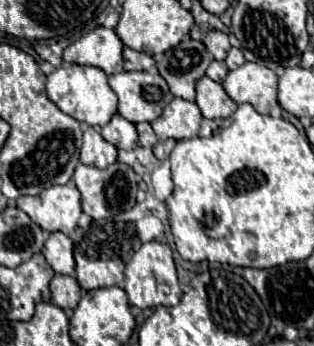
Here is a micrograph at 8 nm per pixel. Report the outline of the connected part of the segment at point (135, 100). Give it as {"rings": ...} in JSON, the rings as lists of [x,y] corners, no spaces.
{"rings":[[[122,71],[118,75],[110,75],[108,83],[118,95],[118,113],[130,123],[152,123],[174,99],[158,71]]]}

